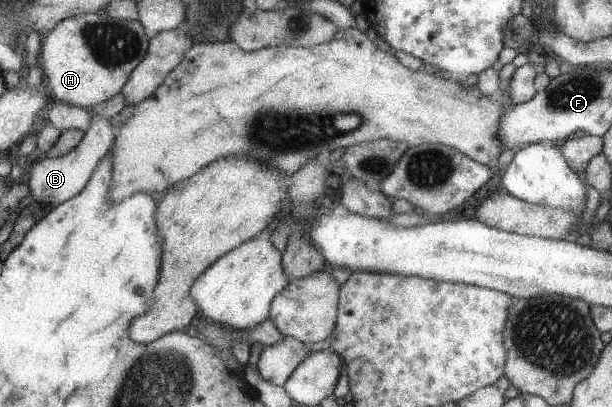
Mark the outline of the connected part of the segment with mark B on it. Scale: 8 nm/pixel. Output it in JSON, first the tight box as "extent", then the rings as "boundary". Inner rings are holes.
{"extent":[29,112,115,207],"boundary":[[[92,112],[91,116],[90,126],[88,126],[82,140],[68,154],[58,156],[58,158],[45,157],[34,165],[32,178],[29,182],[31,196],[34,201],[45,202],[55,207],[57,204],[78,194],[88,182],[88,178],[94,172],[94,168],[98,166],[102,156],[113,145],[115,132],[112,130],[110,119],[102,118],[100,114]]]}

